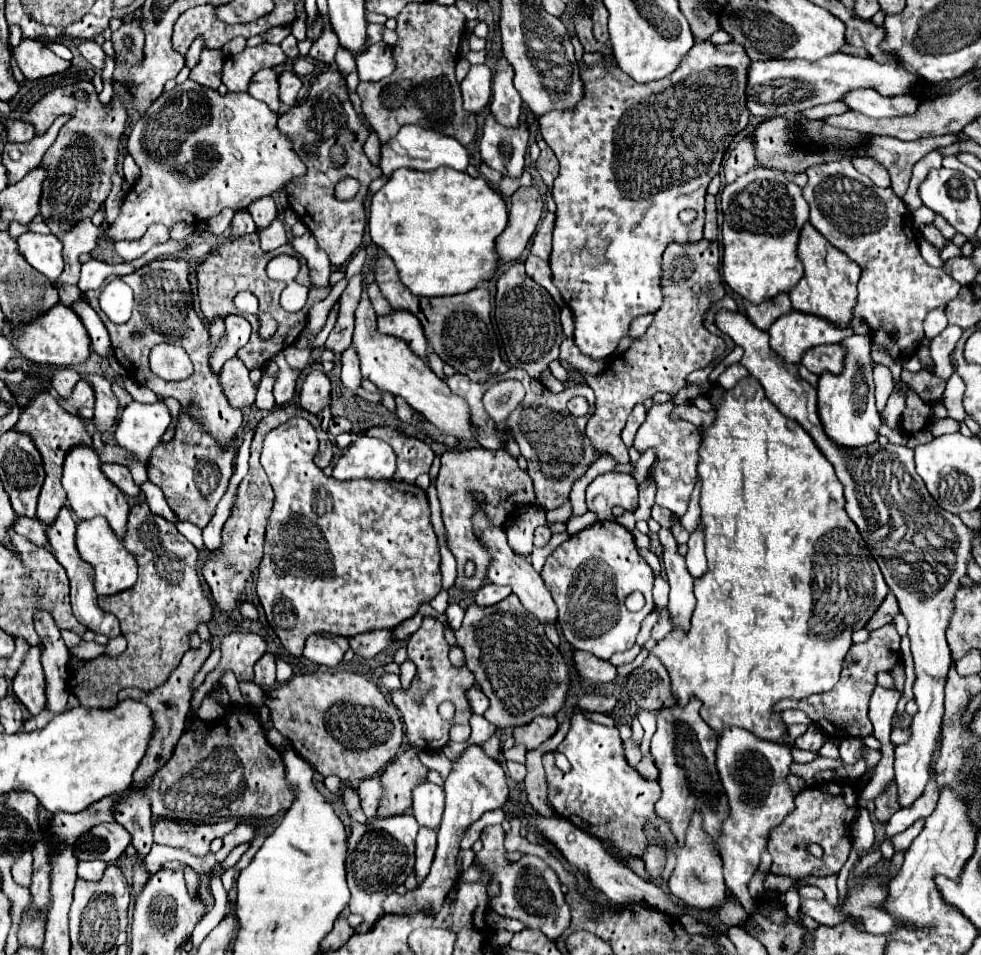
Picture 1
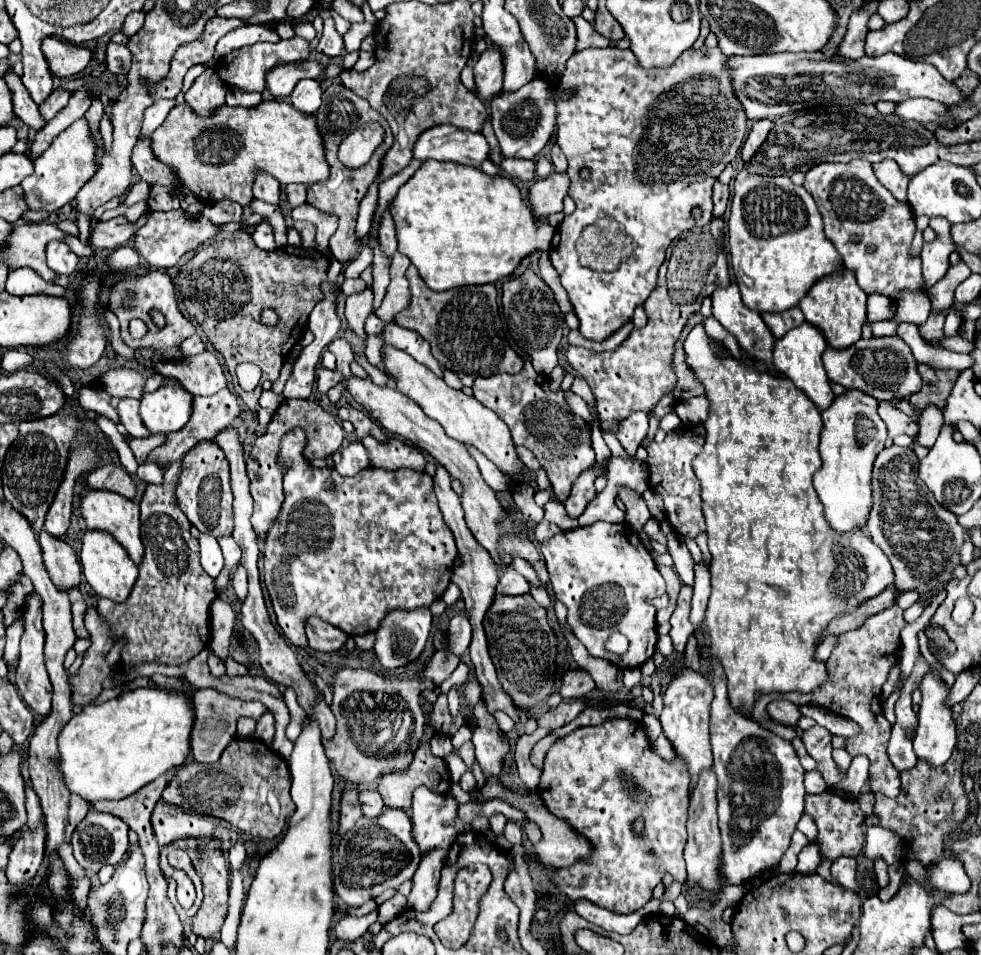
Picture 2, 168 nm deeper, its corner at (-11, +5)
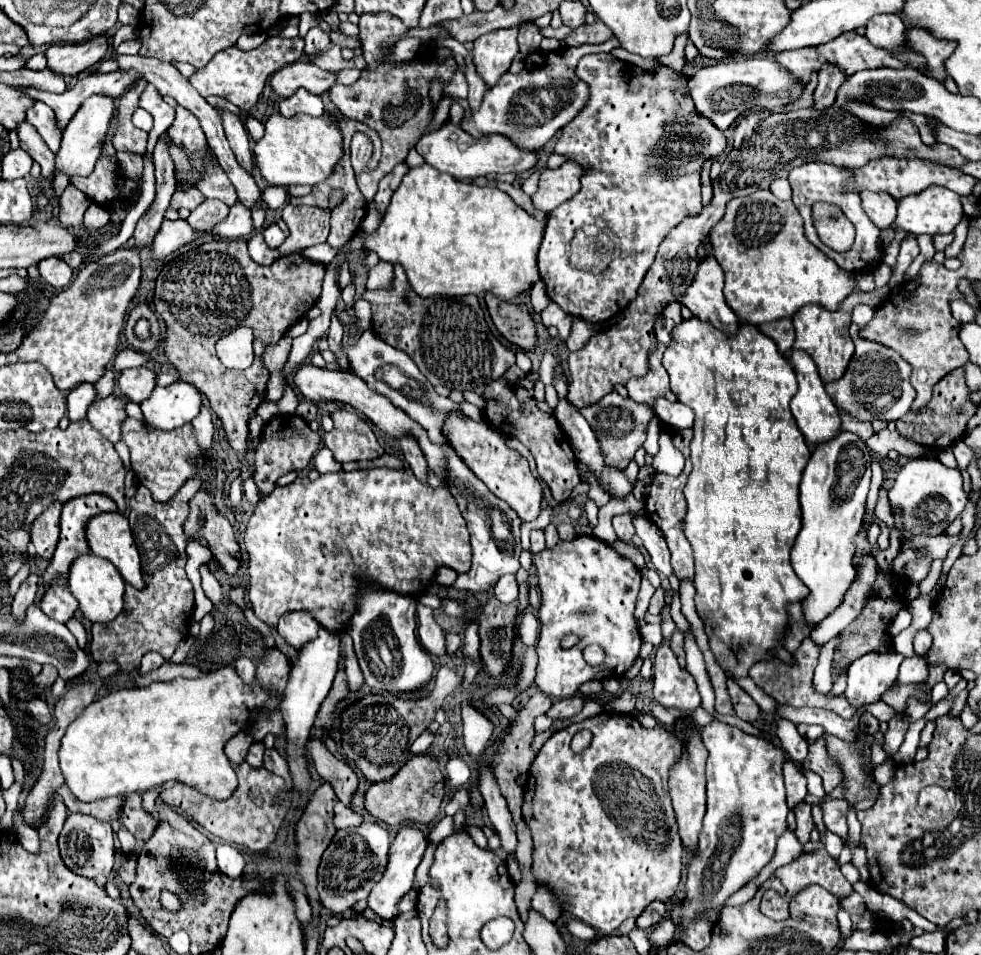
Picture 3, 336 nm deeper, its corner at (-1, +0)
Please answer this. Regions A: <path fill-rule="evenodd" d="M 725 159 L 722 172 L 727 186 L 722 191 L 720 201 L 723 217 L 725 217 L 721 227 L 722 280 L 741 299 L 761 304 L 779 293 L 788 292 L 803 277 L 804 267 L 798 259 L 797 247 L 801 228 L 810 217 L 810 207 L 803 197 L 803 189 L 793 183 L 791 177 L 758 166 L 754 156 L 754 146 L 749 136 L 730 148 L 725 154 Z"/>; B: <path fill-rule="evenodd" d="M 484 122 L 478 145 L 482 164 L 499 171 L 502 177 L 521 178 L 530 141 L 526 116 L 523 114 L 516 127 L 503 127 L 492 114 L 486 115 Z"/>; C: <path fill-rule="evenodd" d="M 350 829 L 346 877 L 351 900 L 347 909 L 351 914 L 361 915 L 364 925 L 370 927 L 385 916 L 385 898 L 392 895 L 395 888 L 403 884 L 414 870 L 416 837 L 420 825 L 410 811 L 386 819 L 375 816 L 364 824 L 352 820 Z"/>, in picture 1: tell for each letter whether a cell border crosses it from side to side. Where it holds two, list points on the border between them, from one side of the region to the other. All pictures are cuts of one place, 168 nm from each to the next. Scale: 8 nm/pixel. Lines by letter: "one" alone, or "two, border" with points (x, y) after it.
A: two, border (757, 166), (741, 174), (727, 185)
B: one
C: one

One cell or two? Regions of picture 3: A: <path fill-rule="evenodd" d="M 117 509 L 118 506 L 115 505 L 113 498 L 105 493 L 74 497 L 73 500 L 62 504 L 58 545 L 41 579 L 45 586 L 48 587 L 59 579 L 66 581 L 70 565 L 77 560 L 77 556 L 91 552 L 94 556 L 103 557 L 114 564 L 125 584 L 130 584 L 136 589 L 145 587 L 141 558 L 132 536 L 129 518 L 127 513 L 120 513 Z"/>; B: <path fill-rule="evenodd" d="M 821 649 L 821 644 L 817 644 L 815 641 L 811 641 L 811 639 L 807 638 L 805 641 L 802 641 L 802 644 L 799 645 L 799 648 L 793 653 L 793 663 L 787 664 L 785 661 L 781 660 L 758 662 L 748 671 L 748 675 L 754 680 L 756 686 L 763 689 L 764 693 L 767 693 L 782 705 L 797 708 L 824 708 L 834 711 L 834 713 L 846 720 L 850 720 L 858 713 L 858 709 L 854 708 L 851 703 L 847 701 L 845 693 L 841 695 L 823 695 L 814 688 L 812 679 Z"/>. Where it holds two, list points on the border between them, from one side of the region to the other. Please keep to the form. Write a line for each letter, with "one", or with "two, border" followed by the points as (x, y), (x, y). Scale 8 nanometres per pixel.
A: two, border (117, 510), (100, 512), (85, 524), (84, 535), (90, 551)
B: one

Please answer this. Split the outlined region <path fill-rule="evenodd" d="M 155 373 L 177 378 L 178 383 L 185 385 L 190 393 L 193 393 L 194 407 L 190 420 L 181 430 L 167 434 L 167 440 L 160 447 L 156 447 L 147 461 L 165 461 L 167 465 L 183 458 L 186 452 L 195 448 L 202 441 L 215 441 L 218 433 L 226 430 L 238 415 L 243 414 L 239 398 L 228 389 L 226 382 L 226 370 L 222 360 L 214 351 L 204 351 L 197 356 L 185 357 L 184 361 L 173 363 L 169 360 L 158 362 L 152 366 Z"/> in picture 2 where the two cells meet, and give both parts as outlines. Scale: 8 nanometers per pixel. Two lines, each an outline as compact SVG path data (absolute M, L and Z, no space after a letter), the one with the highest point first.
M204 351L197 356L185 357L184 361L173 363L169 360L158 362L152 366L155 373L163 374L172 378L177 378L178 383L185 385L187 390L193 395L197 396L210 396L218 393L222 388L227 387L226 370L223 367L222 360L214 351Z
M228 387L206 397L193 395L193 401L193 412L188 423L181 430L167 434L167 440L160 447L156 447L150 452L147 461L165 461L167 465L170 465L179 458L183 458L186 452L189 452L191 448L195 448L196 444L202 441L215 441L218 433L226 430L238 415L243 414L239 398Z

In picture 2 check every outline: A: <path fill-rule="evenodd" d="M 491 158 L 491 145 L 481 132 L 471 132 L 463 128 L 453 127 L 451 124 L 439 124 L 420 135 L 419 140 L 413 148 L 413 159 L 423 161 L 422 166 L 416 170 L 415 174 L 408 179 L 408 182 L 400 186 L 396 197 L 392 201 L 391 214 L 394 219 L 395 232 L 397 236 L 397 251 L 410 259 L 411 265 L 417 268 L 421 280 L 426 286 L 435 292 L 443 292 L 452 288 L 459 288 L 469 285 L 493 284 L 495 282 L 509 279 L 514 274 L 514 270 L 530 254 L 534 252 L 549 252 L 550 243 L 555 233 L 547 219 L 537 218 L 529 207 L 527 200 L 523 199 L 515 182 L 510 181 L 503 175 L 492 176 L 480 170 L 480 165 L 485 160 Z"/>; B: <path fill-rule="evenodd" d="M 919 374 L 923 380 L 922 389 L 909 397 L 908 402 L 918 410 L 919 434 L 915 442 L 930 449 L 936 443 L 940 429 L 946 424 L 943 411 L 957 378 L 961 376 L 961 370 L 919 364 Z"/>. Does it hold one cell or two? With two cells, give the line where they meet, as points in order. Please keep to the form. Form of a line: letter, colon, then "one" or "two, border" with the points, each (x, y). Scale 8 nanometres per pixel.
A: two, border (423, 161), (433, 158), (452, 161), (478, 169)
B: two, border (942, 411), (937, 407), (929, 405), (922, 411), (918, 420)

